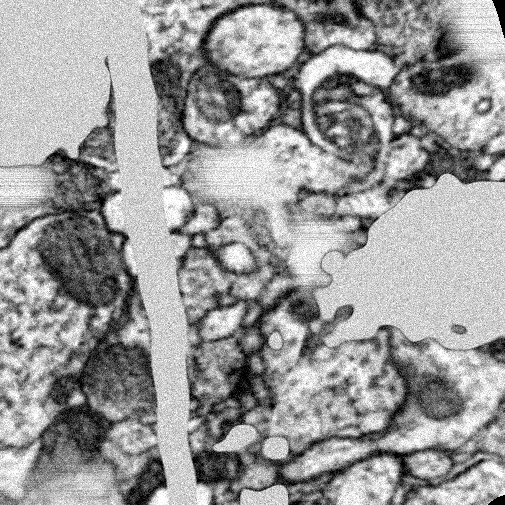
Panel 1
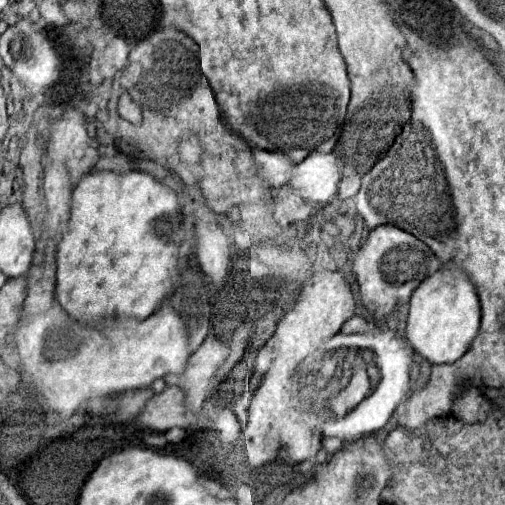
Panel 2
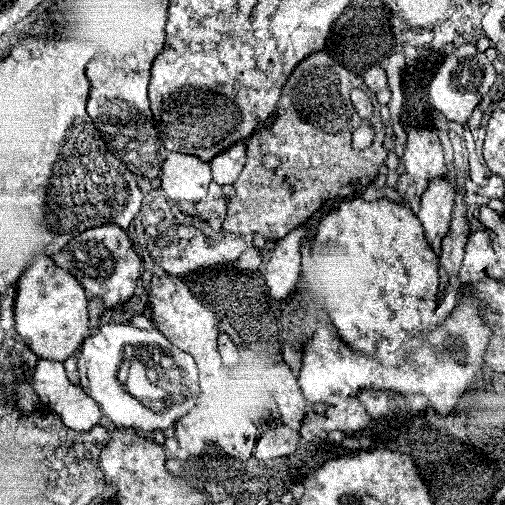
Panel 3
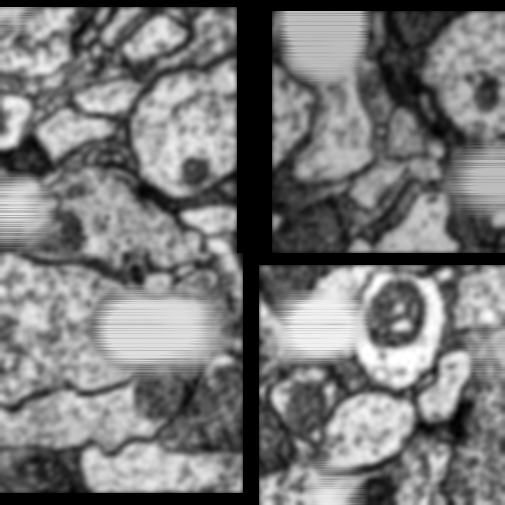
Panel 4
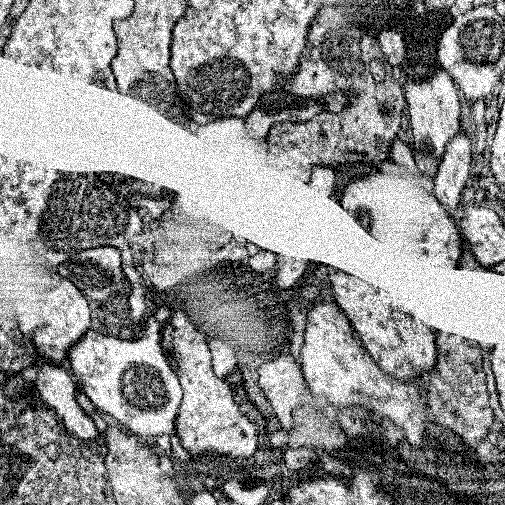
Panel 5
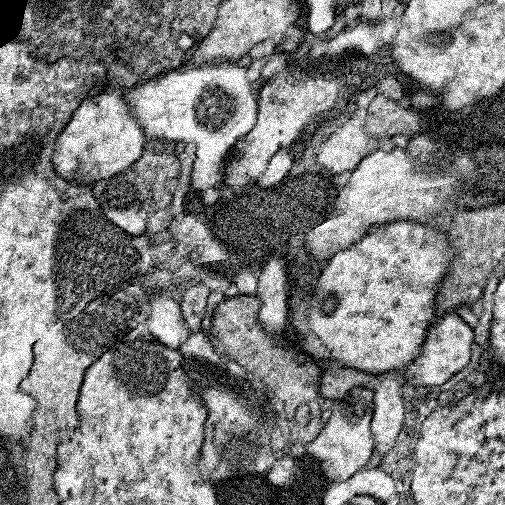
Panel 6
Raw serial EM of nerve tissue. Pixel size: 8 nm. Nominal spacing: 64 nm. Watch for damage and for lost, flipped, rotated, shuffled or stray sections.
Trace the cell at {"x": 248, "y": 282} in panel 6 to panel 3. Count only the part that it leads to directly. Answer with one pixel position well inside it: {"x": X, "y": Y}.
{"x": 251, "y": 260}

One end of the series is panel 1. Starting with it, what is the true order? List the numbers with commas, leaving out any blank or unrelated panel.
1, 2, 3, 4, 5, 6

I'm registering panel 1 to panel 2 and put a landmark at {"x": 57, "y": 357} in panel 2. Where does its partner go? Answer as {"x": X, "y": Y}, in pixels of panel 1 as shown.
{"x": 455, "y": 397}

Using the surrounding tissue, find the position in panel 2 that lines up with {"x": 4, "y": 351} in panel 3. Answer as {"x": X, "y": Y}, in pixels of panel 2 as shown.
{"x": 492, "y": 354}

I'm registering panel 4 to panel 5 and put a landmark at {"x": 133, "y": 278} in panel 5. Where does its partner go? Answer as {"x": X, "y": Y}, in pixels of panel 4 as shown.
{"x": 291, "y": 368}

